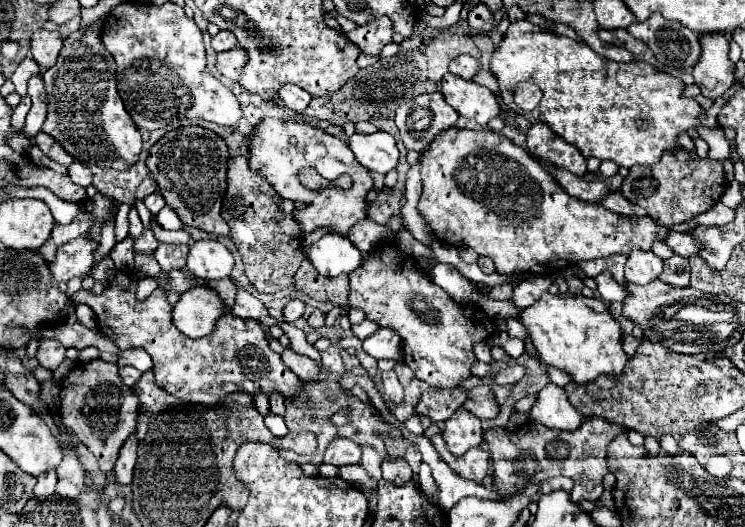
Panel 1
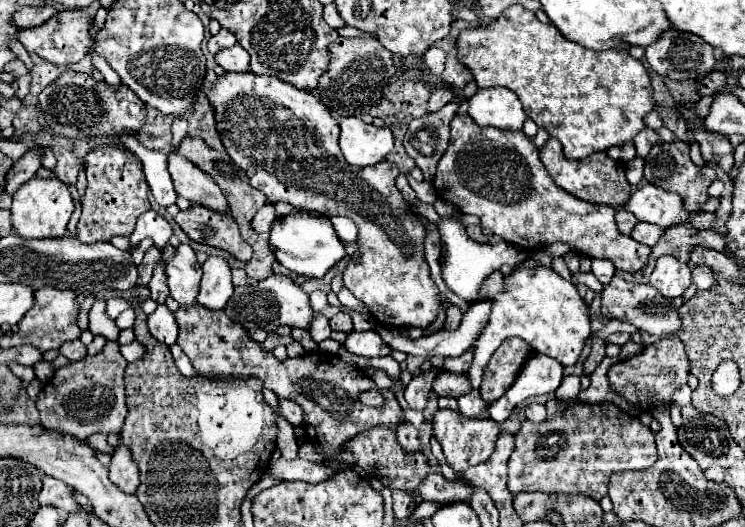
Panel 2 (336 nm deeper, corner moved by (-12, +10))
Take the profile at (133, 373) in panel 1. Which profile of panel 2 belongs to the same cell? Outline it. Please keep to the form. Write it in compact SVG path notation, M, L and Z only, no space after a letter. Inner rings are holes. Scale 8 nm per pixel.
M136 340L130 342L130 344L126 344L126 346L122 346L122 356L128 362L134 362L134 360L142 358L142 354L144 354L144 346L140 342L136 342Z

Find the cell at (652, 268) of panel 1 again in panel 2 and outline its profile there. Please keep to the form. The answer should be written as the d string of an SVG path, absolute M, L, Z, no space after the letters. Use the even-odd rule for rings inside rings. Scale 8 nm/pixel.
M662 256L656 260L656 268L650 276L650 286L654 286L666 298L678 298L690 286L690 268L672 256Z

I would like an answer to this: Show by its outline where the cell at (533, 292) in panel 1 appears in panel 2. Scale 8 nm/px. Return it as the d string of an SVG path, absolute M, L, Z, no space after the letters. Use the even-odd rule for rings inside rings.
M478 300L478 302L474 302L472 306L470 306L470 310L464 314L464 318L462 318L462 324L456 328L456 330L438 330L438 332L434 332L434 334L426 334L426 336L422 336L422 338L416 338L416 340L412 340L412 338L408 338L406 334L402 334L402 332L398 332L398 330L394 330L394 328L388 328L388 326L376 326L374 330L382 336L382 340L392 348L392 350L398 350L398 352L404 352L404 354L412 354L412 356L442 356L442 358L446 358L446 356L462 356L474 342L476 342L476 338L480 336L480 332L486 328L486 324L488 324L488 316L490 316L490 300Z

